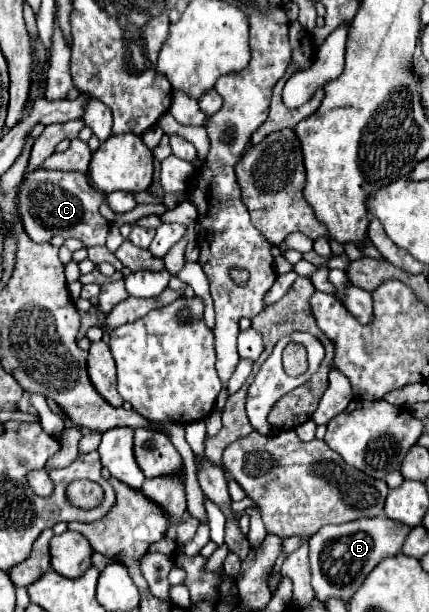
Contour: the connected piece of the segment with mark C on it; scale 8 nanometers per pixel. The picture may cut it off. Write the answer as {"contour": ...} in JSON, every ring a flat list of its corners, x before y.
{"contour":[[33,170,27,172,21,190,19,190,19,212,21,212,21,222,29,238,37,244,49,242,53,236,61,234,63,238,79,238,87,248,95,244,105,244,105,238,109,234,109,222,99,214,99,206,105,202,105,194,97,192,89,182,83,172,57,172,57,170]]}

